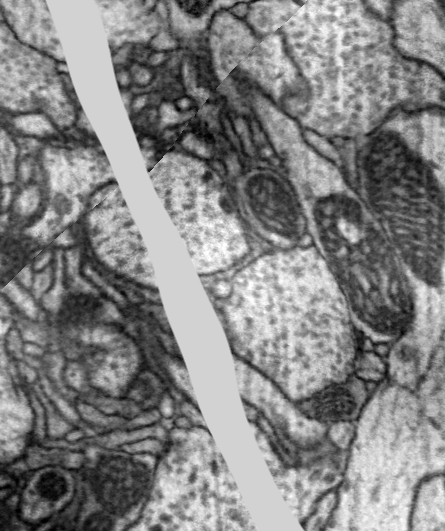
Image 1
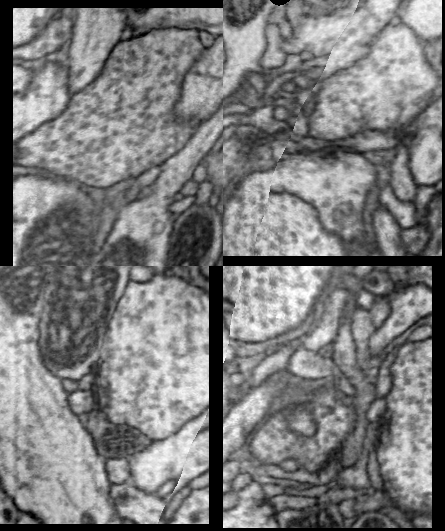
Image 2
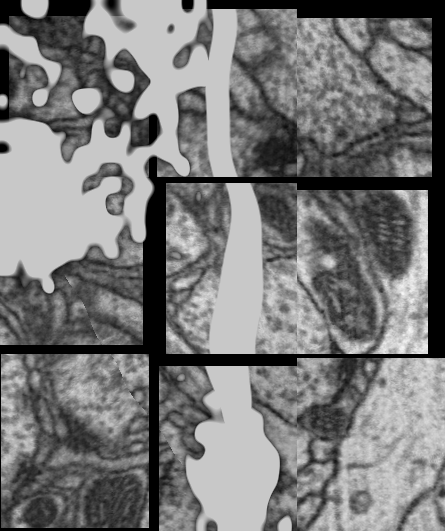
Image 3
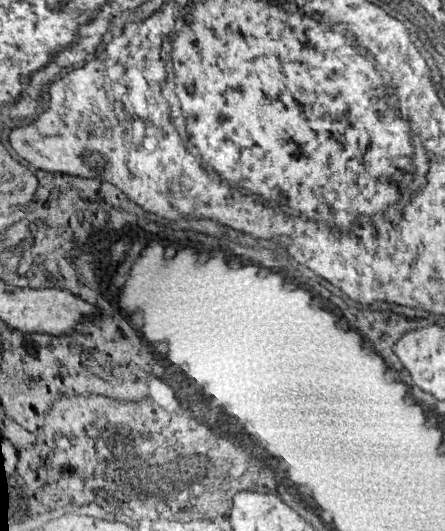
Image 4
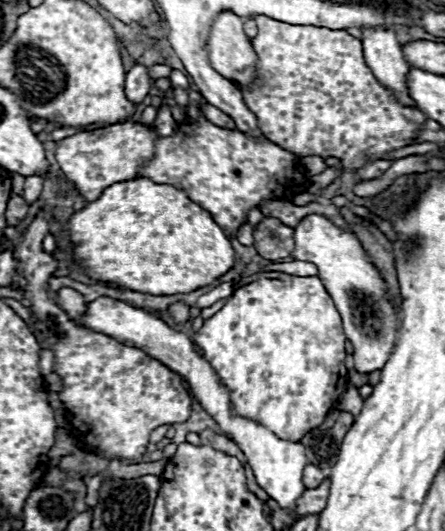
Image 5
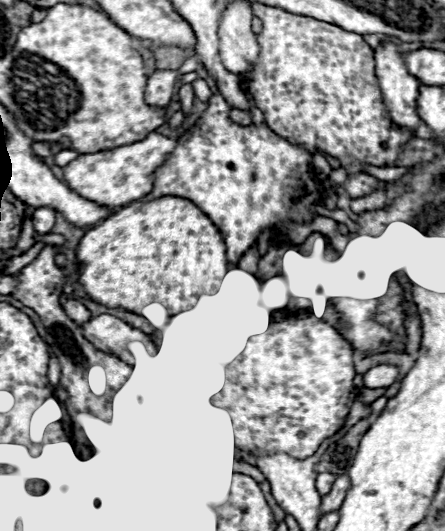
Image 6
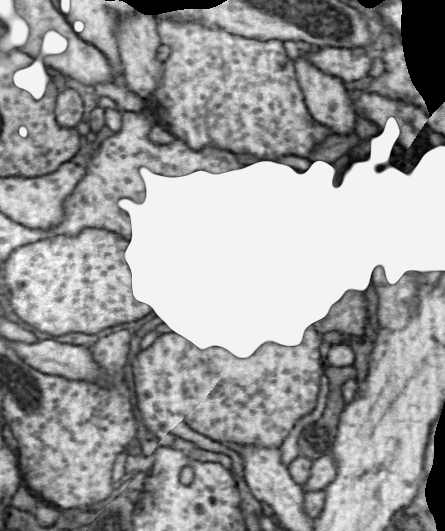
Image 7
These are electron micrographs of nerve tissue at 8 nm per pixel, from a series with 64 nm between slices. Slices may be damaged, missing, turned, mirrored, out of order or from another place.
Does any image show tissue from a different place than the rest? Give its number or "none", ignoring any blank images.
4

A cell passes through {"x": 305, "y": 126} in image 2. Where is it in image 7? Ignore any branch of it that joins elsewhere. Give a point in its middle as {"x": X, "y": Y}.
{"x": 69, "y": 106}

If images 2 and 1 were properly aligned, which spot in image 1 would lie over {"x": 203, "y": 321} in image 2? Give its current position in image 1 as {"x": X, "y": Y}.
{"x": 252, "y": 286}

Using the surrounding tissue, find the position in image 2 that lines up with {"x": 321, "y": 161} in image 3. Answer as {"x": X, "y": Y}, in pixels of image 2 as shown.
{"x": 113, "y": 190}

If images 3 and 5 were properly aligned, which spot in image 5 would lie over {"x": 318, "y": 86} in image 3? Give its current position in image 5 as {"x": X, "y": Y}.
{"x": 342, "y": 114}

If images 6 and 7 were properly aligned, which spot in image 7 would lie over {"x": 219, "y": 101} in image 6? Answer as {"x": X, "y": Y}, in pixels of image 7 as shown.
{"x": 131, "y": 126}

